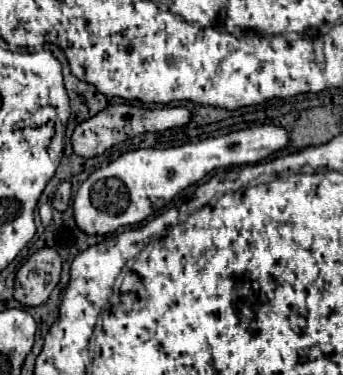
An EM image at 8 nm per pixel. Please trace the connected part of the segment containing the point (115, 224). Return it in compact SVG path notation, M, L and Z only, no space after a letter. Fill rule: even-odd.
M262 124L251 130L239 130L179 147L125 152L115 162L89 174L89 178L79 186L73 198L75 224L89 236L103 236L115 232L121 226L141 224L155 210L161 210L165 204L169 204L177 192L197 184L211 170L265 160L269 154L285 148L285 144L287 132L283 128Z

